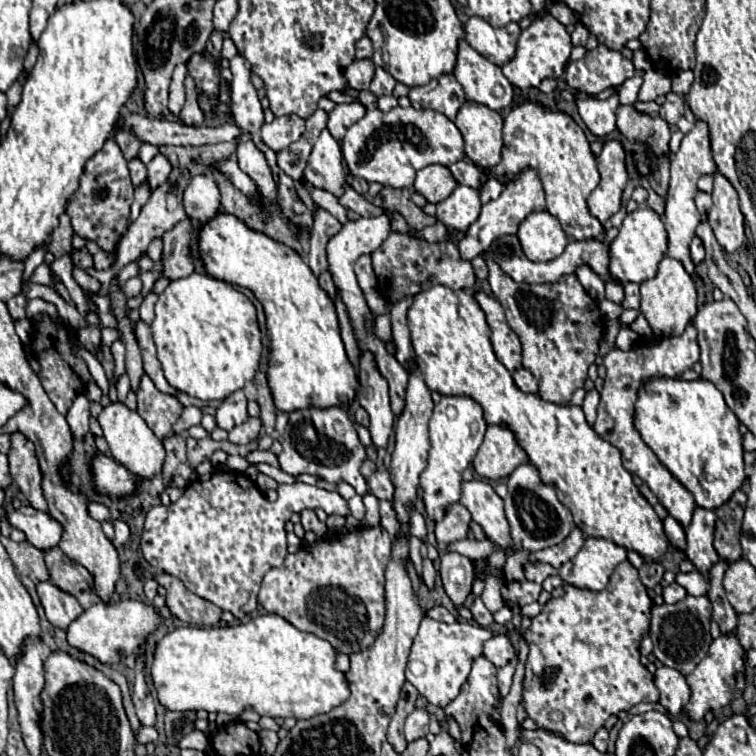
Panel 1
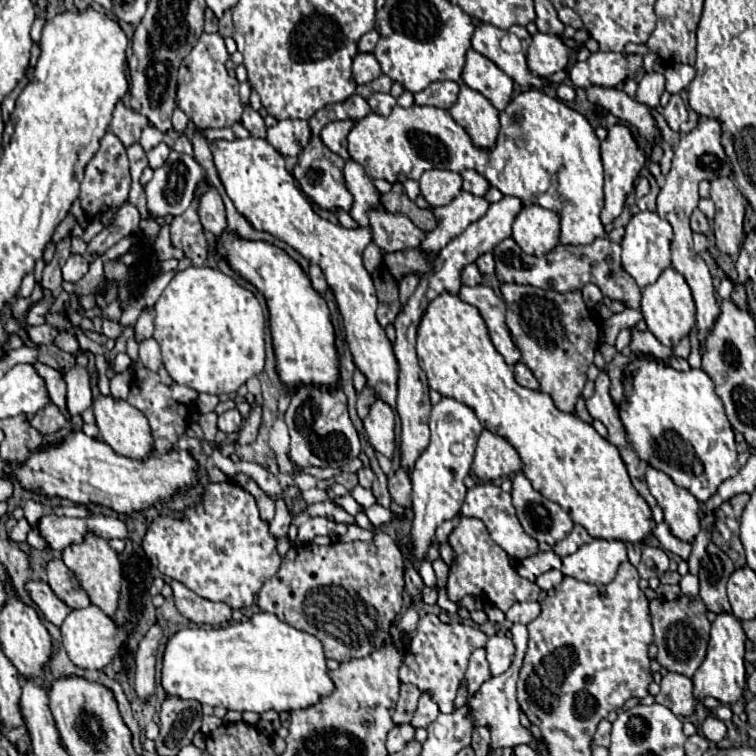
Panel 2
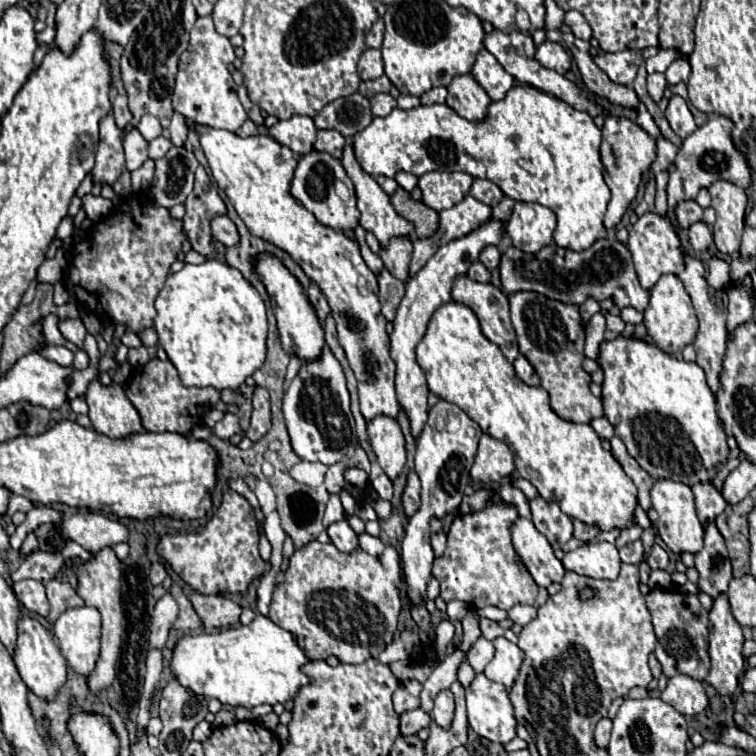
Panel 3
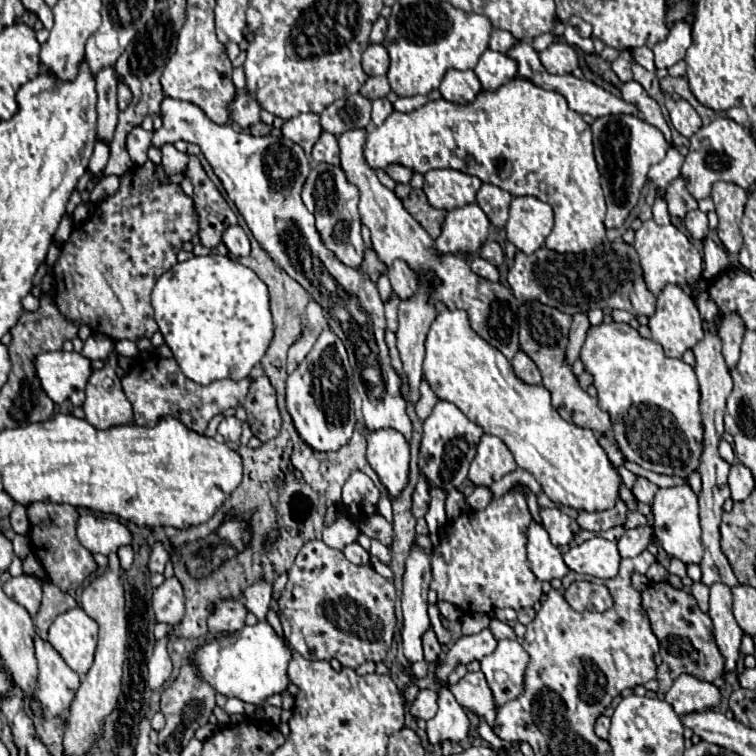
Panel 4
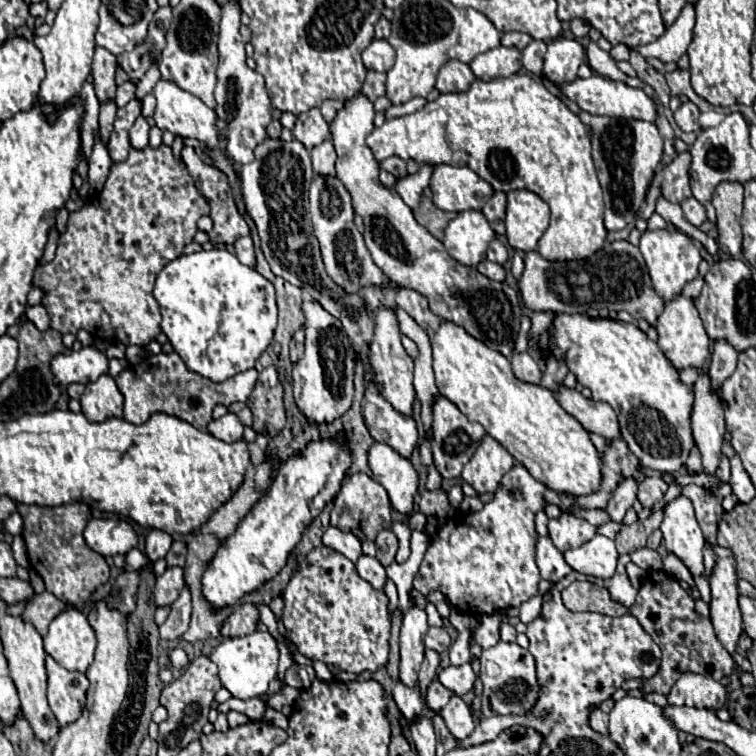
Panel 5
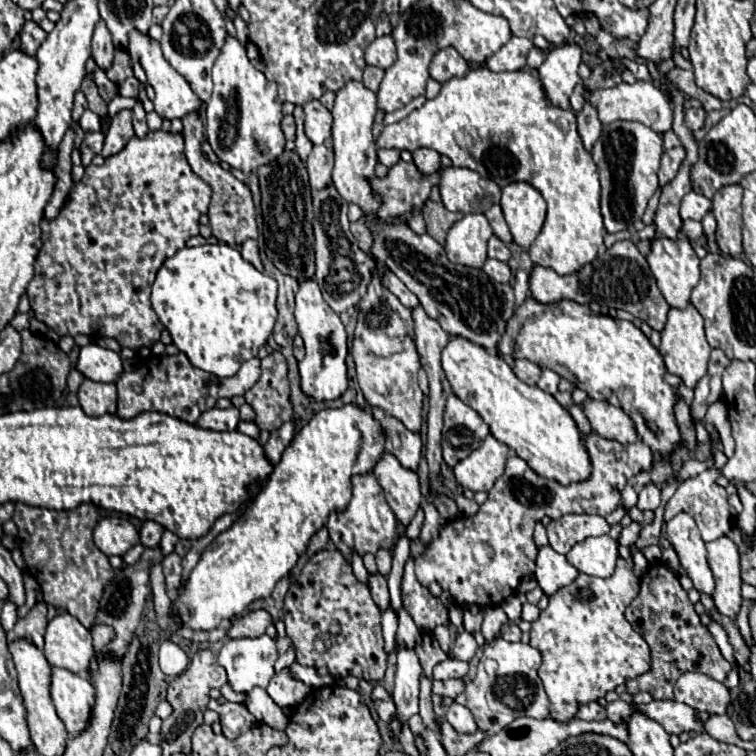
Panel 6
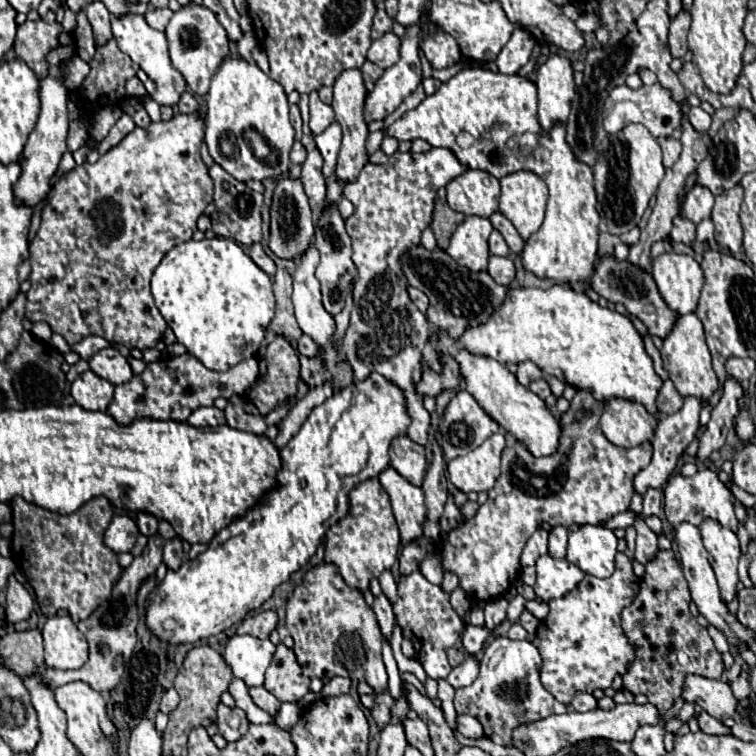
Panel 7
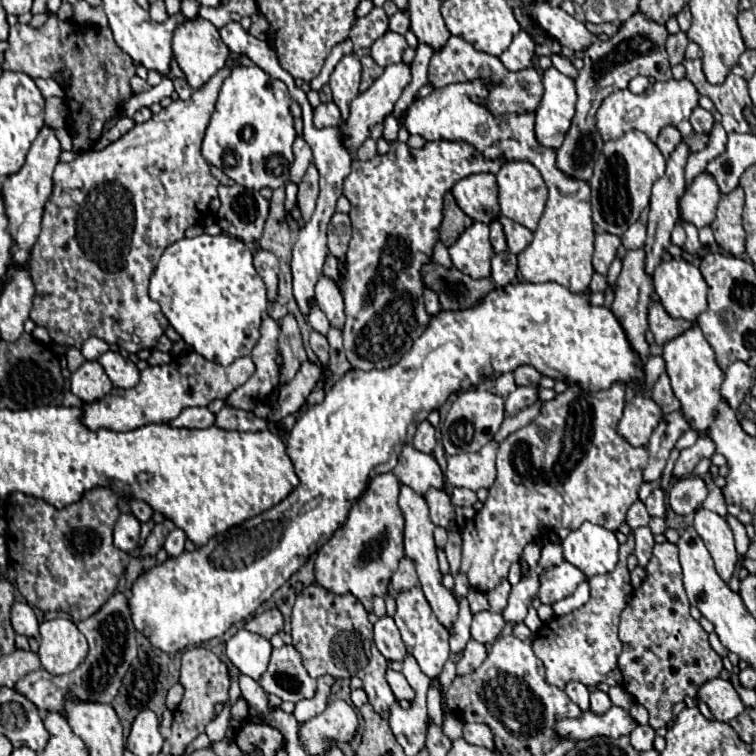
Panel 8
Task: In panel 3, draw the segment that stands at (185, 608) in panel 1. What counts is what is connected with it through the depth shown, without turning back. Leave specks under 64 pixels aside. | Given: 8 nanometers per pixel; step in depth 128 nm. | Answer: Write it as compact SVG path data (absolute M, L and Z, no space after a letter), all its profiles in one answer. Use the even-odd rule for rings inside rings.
M190 594L190 602L200 616L206 630L222 628L222 626L234 626L240 622L242 608L226 598L226 596L202 596L202 594Z

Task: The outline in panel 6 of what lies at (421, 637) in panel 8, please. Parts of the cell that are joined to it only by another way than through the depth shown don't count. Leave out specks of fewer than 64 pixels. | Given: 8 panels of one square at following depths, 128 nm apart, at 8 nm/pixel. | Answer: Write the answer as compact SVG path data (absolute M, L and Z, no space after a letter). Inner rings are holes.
M410 558L404 568L404 578L402 578L402 600L410 616L414 618L418 630L430 632L438 624L448 624L448 610L444 604L434 598L426 586L418 584L414 576L414 560ZM444 660L434 666L434 680L448 680L448 678L466 678L468 676L468 662L460 660Z

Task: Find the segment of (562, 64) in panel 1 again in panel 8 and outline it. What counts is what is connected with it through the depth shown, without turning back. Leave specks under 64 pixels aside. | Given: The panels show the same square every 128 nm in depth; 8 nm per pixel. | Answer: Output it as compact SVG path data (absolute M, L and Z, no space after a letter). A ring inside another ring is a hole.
M550 66L542 74L542 86L544 94L536 110L536 138L542 146L558 148L574 118L574 80Z

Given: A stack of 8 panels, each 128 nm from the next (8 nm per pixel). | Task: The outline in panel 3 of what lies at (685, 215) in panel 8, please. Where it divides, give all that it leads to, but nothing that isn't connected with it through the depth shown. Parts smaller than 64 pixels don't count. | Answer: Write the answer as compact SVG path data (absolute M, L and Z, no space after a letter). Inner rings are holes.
M704 222L692 224L688 228L688 236L690 236L690 244L694 250L708 250L712 246L712 232Z

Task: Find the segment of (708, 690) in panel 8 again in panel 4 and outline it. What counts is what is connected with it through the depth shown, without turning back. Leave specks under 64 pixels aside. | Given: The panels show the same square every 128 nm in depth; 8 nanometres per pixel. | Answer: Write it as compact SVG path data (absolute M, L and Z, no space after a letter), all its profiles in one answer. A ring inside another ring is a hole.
M682 674L666 692L666 702L672 704L678 716L690 712L704 712L720 704L720 692L714 684L698 680L696 676Z

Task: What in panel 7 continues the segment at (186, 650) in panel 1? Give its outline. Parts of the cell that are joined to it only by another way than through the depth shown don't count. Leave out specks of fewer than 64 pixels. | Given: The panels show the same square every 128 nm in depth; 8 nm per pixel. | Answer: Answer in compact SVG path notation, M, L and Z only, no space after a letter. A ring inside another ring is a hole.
M232 636L224 650L224 660L232 668L232 674L246 682L248 688L262 686L264 674L274 658L276 646L266 638Z

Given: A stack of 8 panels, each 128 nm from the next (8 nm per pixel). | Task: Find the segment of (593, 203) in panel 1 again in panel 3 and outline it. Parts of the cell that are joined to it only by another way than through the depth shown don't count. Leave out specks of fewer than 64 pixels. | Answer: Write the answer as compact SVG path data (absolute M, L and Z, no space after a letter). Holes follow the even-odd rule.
M608 116L602 128L602 146L600 146L600 154L602 154L602 164L604 164L604 180L612 192L612 198L608 202L608 210L604 216L604 226L606 228L614 228L622 214L626 212L626 208L630 206L630 202L636 198L636 190L642 178L642 172L646 168L650 168L654 154L656 154L656 144L654 140L632 120L628 118L616 118L616 116Z

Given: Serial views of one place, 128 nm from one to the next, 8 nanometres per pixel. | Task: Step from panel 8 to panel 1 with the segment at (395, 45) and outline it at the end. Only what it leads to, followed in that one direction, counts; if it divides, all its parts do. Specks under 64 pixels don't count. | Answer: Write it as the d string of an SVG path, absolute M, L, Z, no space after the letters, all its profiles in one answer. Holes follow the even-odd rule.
M354 60L346 68L346 72L344 72L348 88L358 90L358 92L370 88L372 76L374 76L374 64L372 64L372 60Z

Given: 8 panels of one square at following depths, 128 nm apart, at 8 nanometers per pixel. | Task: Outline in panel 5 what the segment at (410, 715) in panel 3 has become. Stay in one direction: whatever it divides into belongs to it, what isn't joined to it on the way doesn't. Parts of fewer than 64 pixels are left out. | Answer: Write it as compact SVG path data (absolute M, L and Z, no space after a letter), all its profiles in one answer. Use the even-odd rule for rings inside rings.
M434 680L434 682L428 686L426 696L424 696L426 708L438 712L438 710L442 710L442 708L448 704L450 696L452 696L452 692L450 692L448 688L442 688L442 684L440 684L438 680Z

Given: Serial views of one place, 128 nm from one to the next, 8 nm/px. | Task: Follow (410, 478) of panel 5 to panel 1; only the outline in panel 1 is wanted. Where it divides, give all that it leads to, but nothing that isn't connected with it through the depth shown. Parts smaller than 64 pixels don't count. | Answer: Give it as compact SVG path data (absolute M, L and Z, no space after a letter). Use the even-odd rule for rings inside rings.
M368 350L360 352L358 380L360 380L358 400L360 400L360 406L370 416L370 428L368 430L370 430L372 442L378 448L386 448L388 436L392 434L392 426L394 426L394 414L390 410L388 384L376 366L374 354Z

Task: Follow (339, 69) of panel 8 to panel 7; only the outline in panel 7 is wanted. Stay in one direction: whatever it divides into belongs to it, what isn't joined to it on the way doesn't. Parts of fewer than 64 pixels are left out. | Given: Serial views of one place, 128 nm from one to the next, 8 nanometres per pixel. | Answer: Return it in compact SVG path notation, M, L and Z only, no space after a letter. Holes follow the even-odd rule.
M346 70L342 72L342 76L338 76L338 80L334 82L334 114L336 114L336 122L342 126L342 148L338 154L338 162L336 162L336 178L342 184L350 184L358 178L360 170L368 164L368 152L366 152L366 136L368 136L368 124L364 118L364 102L366 102L366 88L362 82L362 74L360 70Z

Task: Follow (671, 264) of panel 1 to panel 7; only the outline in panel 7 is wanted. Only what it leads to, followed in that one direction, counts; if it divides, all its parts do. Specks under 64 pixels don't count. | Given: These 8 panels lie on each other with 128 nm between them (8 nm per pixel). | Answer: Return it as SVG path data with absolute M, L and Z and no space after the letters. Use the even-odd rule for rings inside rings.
M694 312L678 316L674 328L664 338L664 346L660 350L660 356L662 356L664 368L670 372L670 380L674 382L676 390L682 396L698 396L704 402L708 402L712 392L718 388L718 380L712 370L712 358L710 358L710 350L704 340L702 322L698 320L698 316Z

